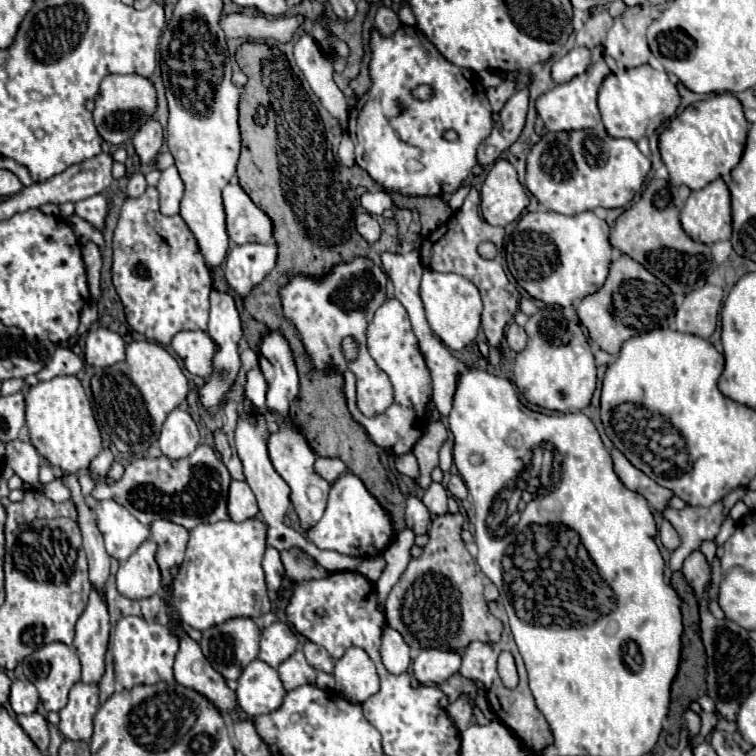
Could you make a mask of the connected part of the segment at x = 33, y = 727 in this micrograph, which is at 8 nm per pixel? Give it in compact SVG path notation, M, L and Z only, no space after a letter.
M32 713L32 715L18 715L16 721L20 723L20 727L28 733L28 737L34 741L34 745L46 753L48 743L50 743L50 733L48 733L48 721L40 715L40 713Z

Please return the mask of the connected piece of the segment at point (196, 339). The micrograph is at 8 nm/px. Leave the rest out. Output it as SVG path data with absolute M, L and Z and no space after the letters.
M180 331L172 339L172 349L192 375L202 379L212 375L212 355L216 355L216 343L212 343L204 331Z

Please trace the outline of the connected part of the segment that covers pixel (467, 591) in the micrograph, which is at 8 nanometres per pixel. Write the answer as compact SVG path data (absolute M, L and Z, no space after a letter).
M444 513L438 515L428 531L428 543L420 557L412 557L406 571L400 575L398 583L392 587L388 595L388 625L396 629L412 651L420 649L444 649L444 651L466 651L468 643L482 641L482 643L496 643L502 633L502 623L496 619L484 601L484 585L482 573L468 553L464 541L460 539L460 527L464 523L462 513Z

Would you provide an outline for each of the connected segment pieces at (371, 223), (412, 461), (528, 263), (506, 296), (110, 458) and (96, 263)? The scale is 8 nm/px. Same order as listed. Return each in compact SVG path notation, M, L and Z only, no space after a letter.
M360 213L356 217L356 229L368 243L378 241L378 237L380 237L380 225L370 213Z
M404 453L404 455L398 455L396 457L396 469L402 473L402 475L408 476L412 479L418 475L418 463L416 463L416 457L414 453Z
M554 211L526 213L510 241L512 241L512 265L514 277L534 299L548 305L572 305L576 299L596 293L608 275L612 245L608 241L608 225L592 211L578 215L560 215Z
M470 189L468 197L464 199L464 205L454 213L454 217L448 219L430 237L424 239L420 255L422 255L422 263L426 267L430 267L432 271L452 271L452 273L458 273L458 275L470 279L478 287L478 291L482 295L482 303L484 303L482 331L484 331L490 347L502 349L504 327L514 319L514 313L518 311L520 293L508 281L508 277L506 277L506 273L502 269L500 259L486 261L476 251L478 243L482 243L482 241L498 243L498 247L504 241L504 229L502 227L492 227L492 225L484 223L484 217L480 215L478 207L480 207L480 195L478 195L476 189Z
M102 449L100 455L90 463L88 473L94 473L94 475L106 475L106 473L110 471L112 463L114 463L114 455L112 455L112 451L110 451L110 449Z
M88 241L82 247L82 255L84 255L84 263L86 263L86 271L88 271L88 285L90 285L90 293L94 299L100 299L100 269L102 269L102 257L100 257L100 249L96 243Z

